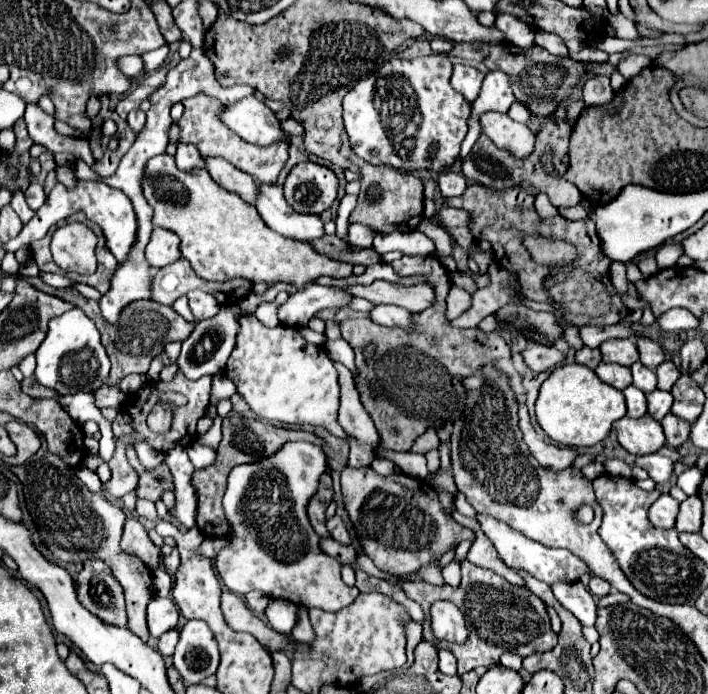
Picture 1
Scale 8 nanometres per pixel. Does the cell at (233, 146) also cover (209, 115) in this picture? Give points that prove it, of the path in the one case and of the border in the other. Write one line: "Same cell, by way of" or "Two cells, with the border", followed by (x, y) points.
Same cell, by way of (222, 133)

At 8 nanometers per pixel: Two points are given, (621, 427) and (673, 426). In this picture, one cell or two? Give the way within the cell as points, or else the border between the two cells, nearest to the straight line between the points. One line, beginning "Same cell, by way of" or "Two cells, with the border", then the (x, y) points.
Two cells, with the border (661, 422), (666, 437), (666, 444)

